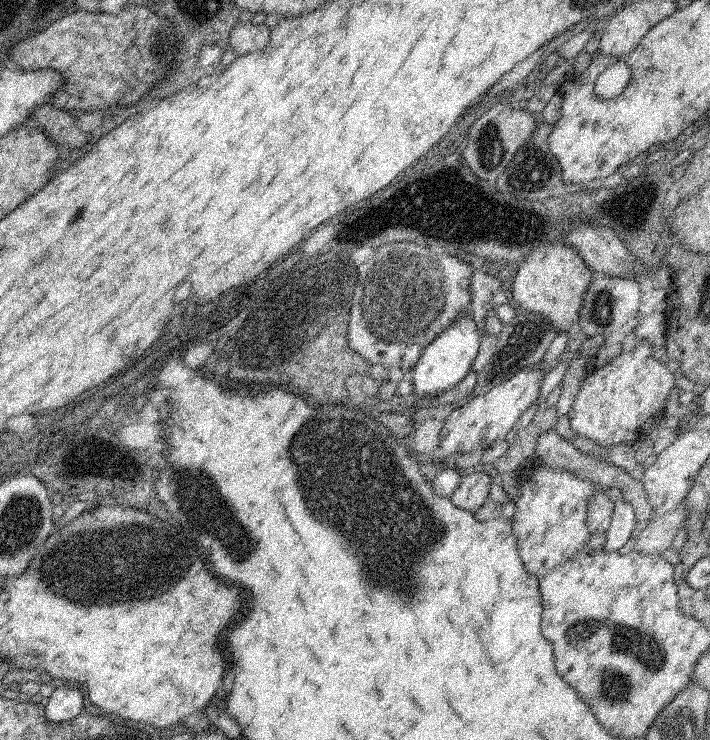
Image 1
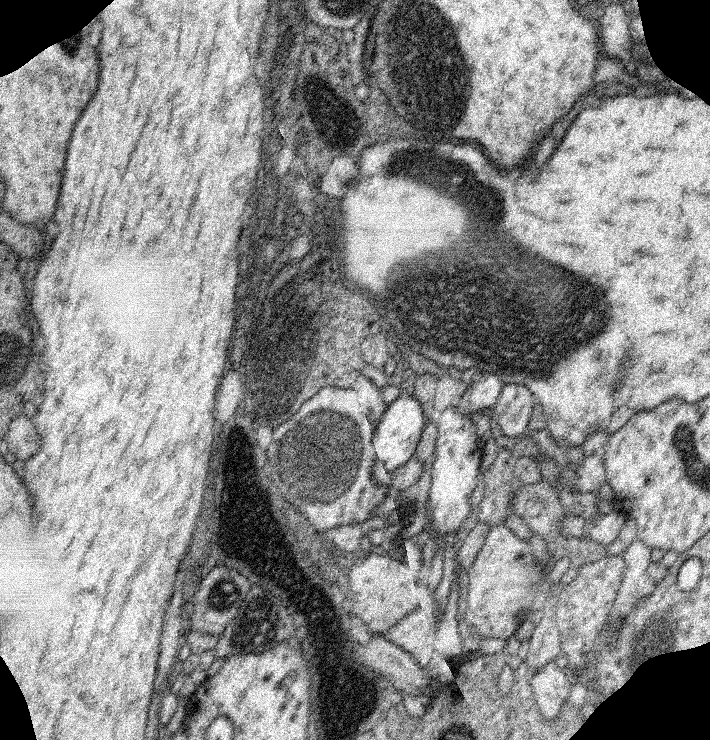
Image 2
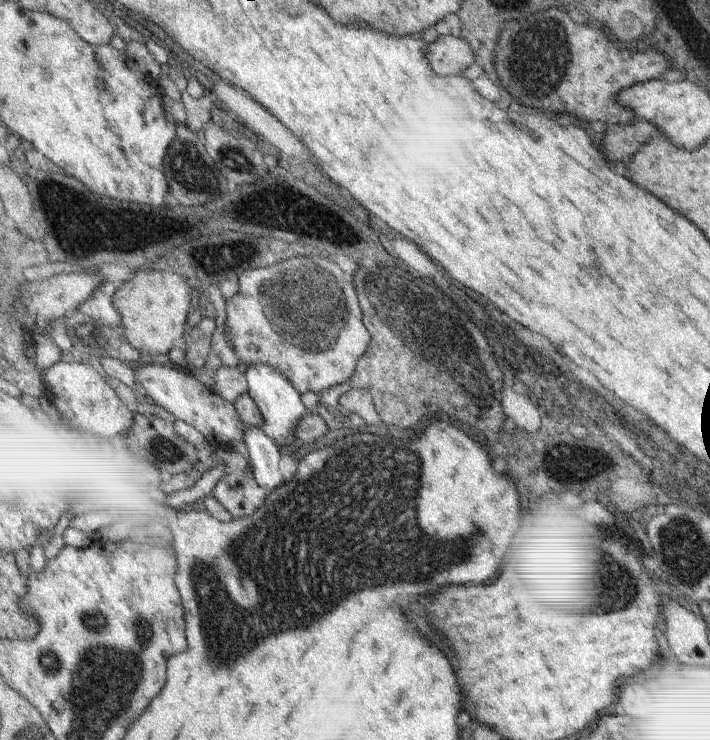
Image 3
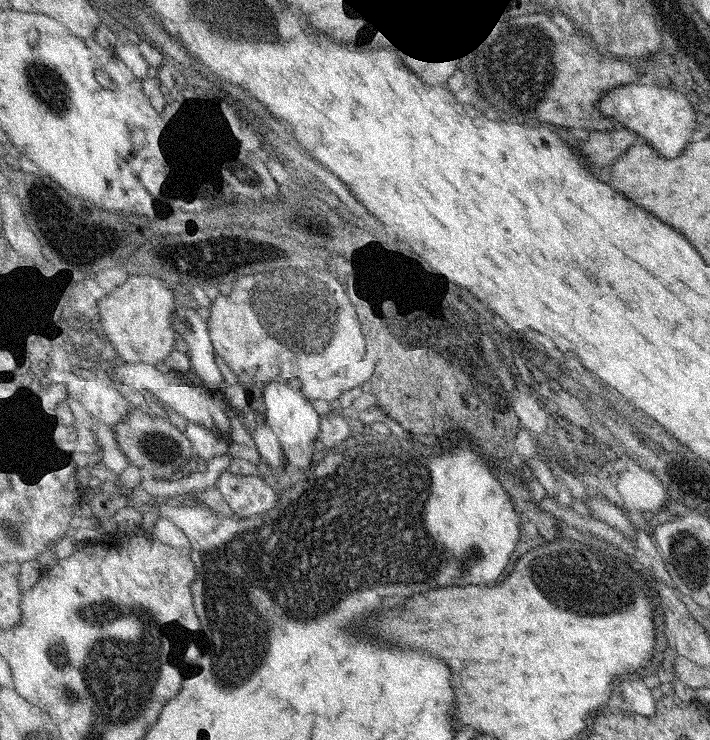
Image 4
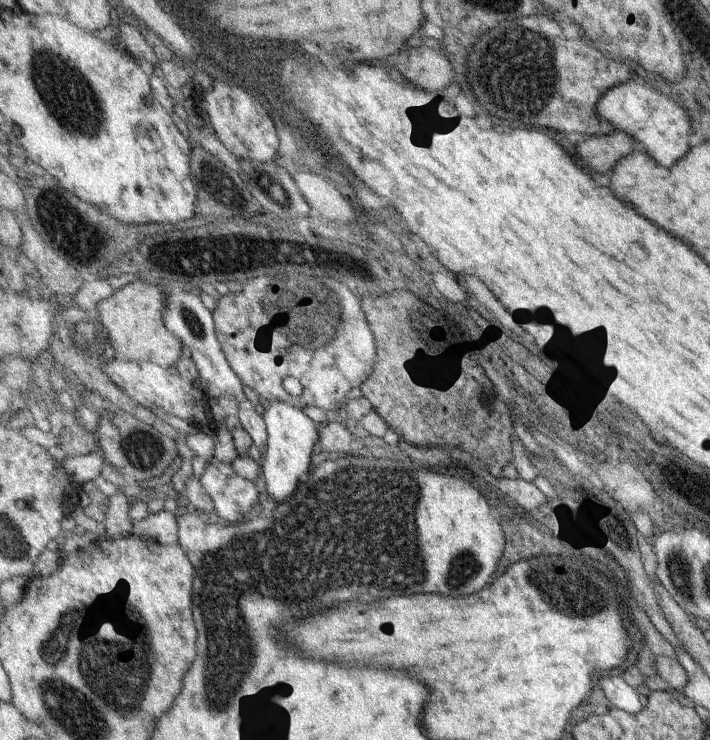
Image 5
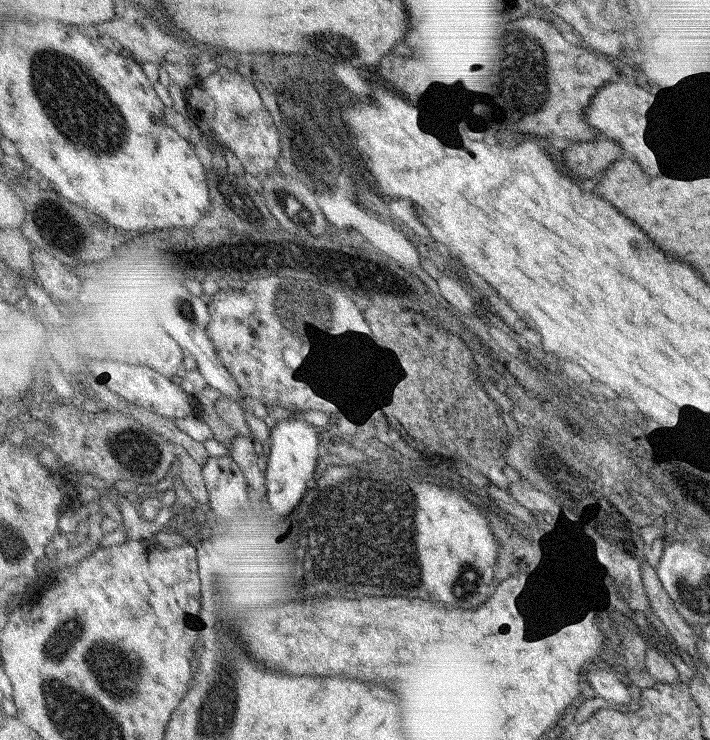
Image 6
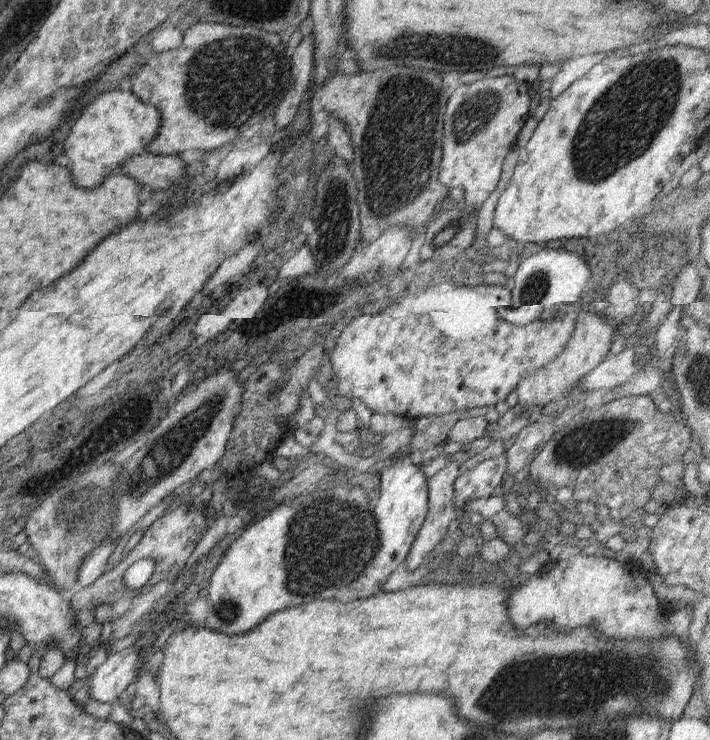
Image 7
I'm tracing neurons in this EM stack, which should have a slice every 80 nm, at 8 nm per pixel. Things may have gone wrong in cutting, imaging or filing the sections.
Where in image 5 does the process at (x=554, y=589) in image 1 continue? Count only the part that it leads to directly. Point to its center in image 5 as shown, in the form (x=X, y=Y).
(x=97, y=653)

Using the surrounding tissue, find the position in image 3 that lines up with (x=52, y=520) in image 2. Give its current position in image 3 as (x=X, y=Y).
(x=370, y=34)

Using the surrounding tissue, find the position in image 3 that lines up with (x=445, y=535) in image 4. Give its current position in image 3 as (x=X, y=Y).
(x=437, y=536)

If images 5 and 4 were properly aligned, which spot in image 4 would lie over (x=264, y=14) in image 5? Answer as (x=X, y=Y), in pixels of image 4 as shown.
(x=256, y=15)

